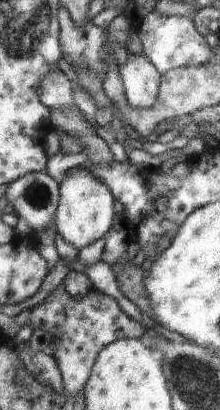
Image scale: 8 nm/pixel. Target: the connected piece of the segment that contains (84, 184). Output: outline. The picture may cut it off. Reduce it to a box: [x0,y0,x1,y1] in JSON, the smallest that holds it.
[54,166,115,250]

